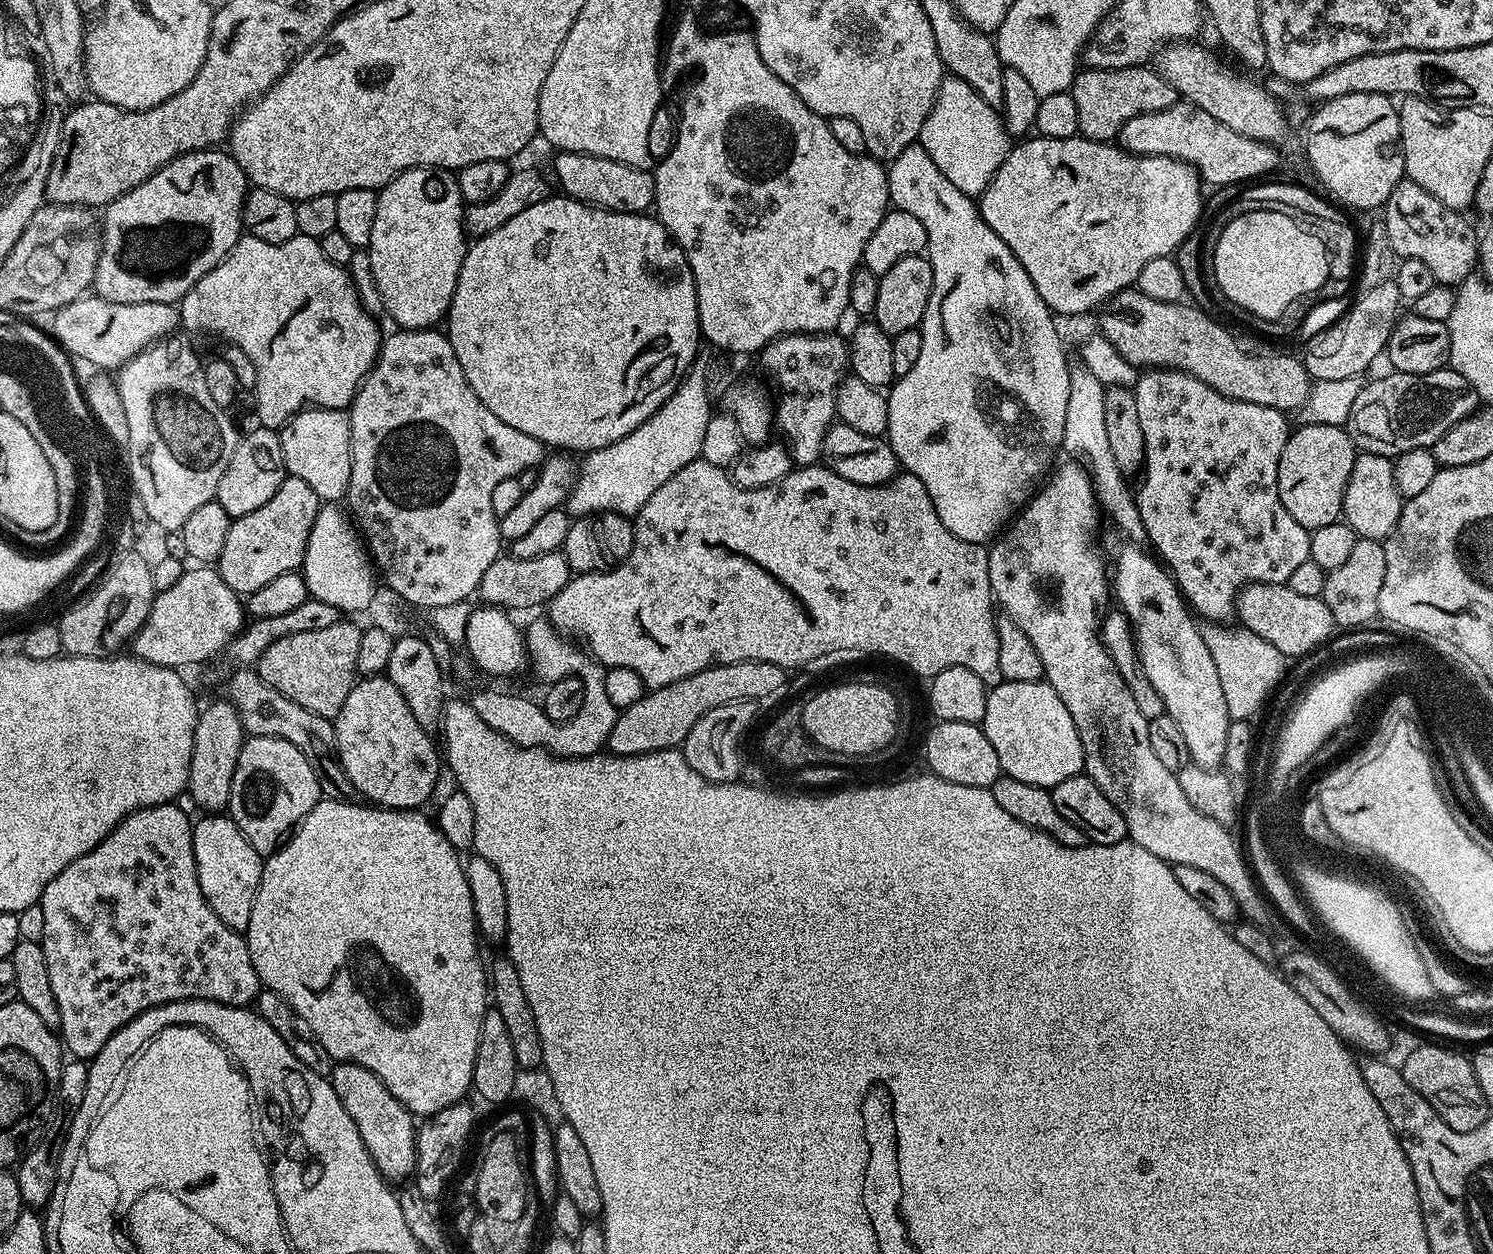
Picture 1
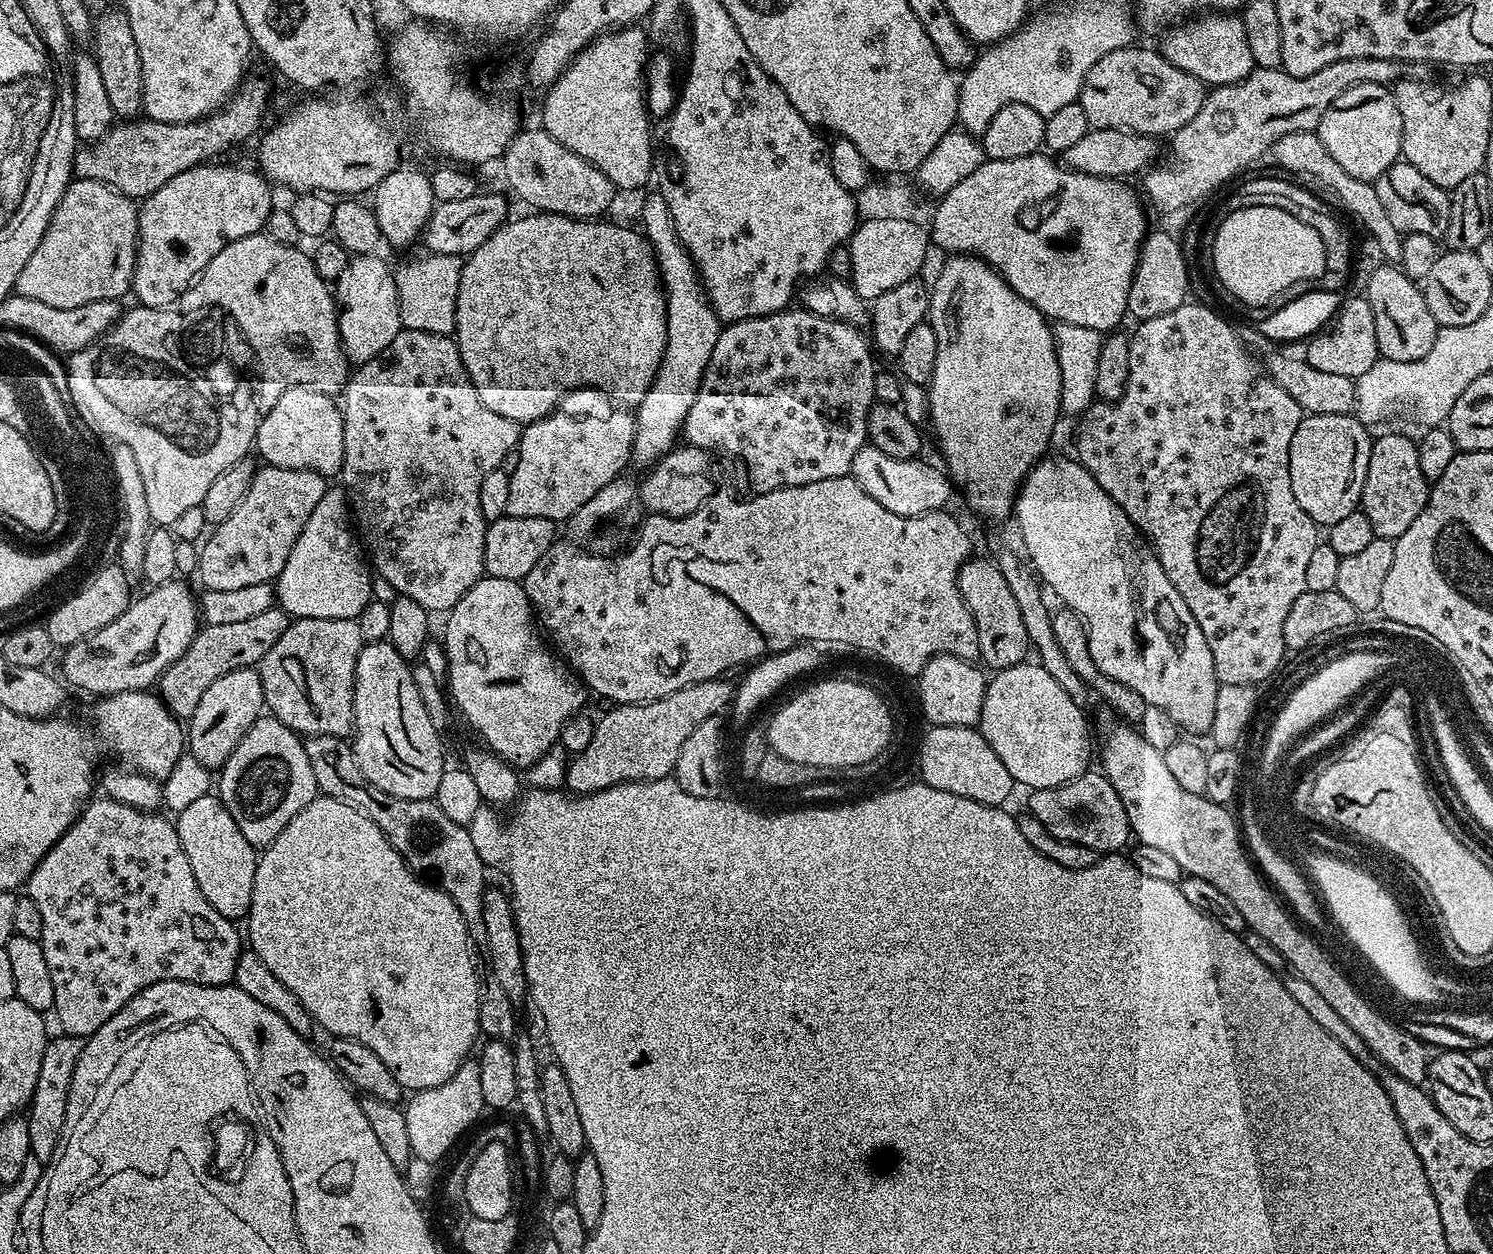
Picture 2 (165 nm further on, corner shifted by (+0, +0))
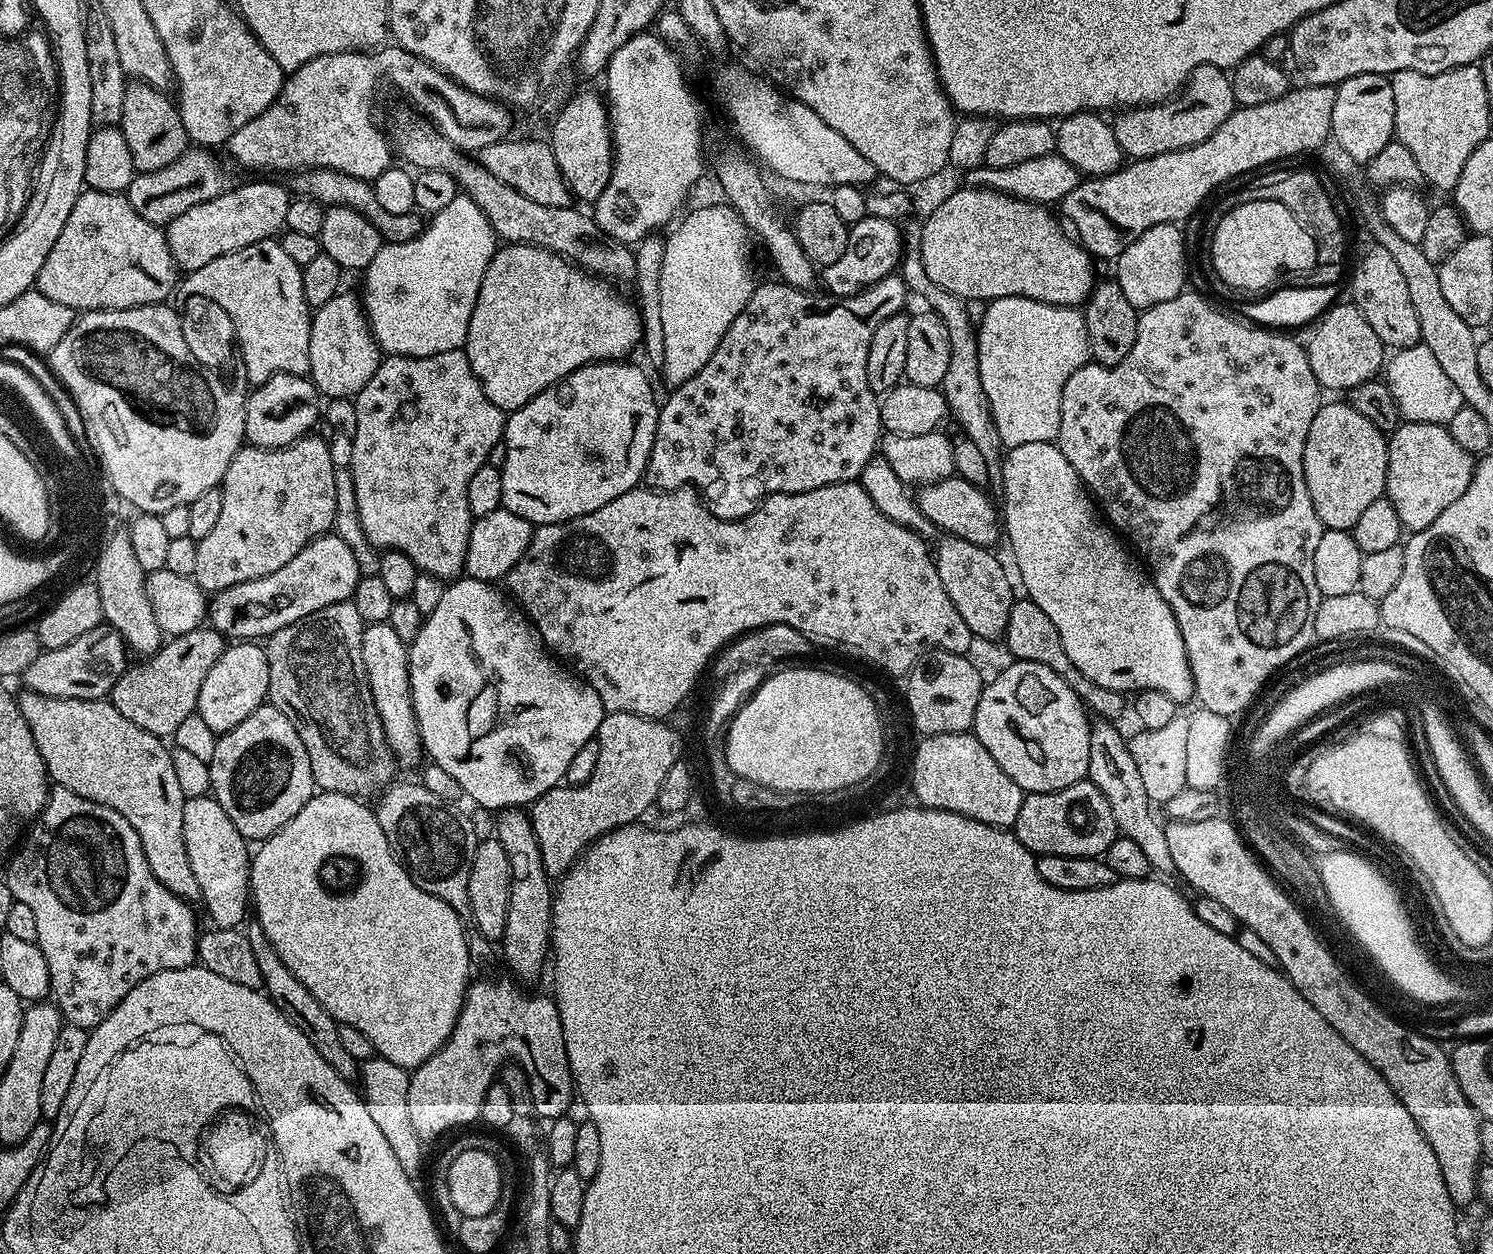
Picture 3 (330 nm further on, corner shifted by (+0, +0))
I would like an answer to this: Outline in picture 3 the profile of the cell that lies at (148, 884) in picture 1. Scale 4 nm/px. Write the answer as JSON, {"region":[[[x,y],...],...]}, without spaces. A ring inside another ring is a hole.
{"region":[[[59,786],[53,787],[49,791],[48,800],[44,803],[40,815],[27,829],[22,843],[11,853],[8,862],[8,877],[6,877],[8,889],[13,900],[26,902],[26,906],[30,906],[30,911],[34,913],[38,926],[36,944],[42,950],[42,954],[46,954],[46,966],[50,966],[50,986],[52,987],[50,996],[56,1007],[60,1009],[61,1017],[67,1023],[89,1030],[96,1028],[112,1013],[114,1006],[118,1006],[118,1002],[122,1002],[122,998],[126,998],[126,994],[130,994],[130,990],[134,990],[134,986],[138,986],[138,982],[146,982],[146,978],[150,978],[150,974],[158,974],[162,970],[192,968],[197,963],[198,927],[196,928],[196,916],[192,913],[193,905],[181,896],[175,896],[154,876],[150,870],[150,862],[146,862],[142,842],[138,838],[138,834],[134,834],[134,826],[130,826],[130,822],[126,822],[126,818],[122,818],[122,814],[118,814],[98,802],[90,802],[86,798],[82,798],[78,794],[74,794],[74,790],[66,790]]]}

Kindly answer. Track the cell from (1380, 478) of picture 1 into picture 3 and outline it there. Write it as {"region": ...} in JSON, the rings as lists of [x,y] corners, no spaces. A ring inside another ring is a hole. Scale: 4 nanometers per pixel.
{"region":[[[1413,420],[1401,422],[1388,436],[1388,465],[1386,466],[1386,486],[1384,496],[1394,506],[1400,519],[1401,529],[1409,533],[1421,532],[1450,506],[1450,502],[1458,502],[1462,494],[1466,494],[1466,486],[1472,481],[1474,458],[1454,438],[1450,438],[1447,427],[1442,424],[1430,422],[1414,422]]]}

